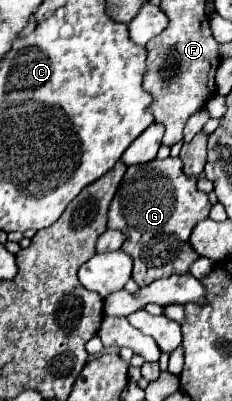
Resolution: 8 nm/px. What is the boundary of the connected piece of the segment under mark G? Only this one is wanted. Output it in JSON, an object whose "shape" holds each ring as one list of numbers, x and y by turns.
{"shape":[[164,159,164,161,150,161,144,165,132,165,128,167,116,195,114,201,110,205,108,211,108,225,112,229,118,229,126,235,126,241,122,245,122,251,128,253,134,259,134,271,132,271,132,279,144,287,154,283,160,277,170,277,170,275,188,275,190,273,190,265,200,257,188,243,188,237,194,229,194,225,202,219,208,217,210,211,210,203,208,203,208,195,200,193,196,189,196,179,186,177,182,173,182,161,180,159]]}

